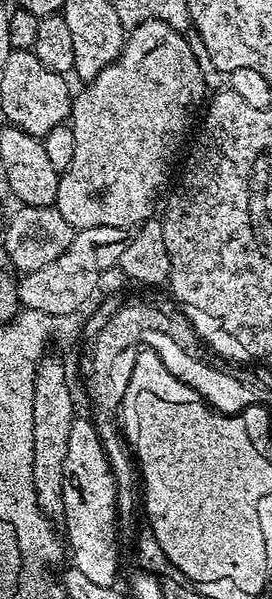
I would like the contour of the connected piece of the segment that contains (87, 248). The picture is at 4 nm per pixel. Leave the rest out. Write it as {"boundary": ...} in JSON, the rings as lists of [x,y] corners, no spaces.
{"boundary":[[[83,225],[68,248],[52,264],[18,278],[18,301],[27,310],[45,314],[78,314],[81,306],[99,289],[100,276],[117,266],[128,241],[127,231],[120,228],[88,228]]]}

